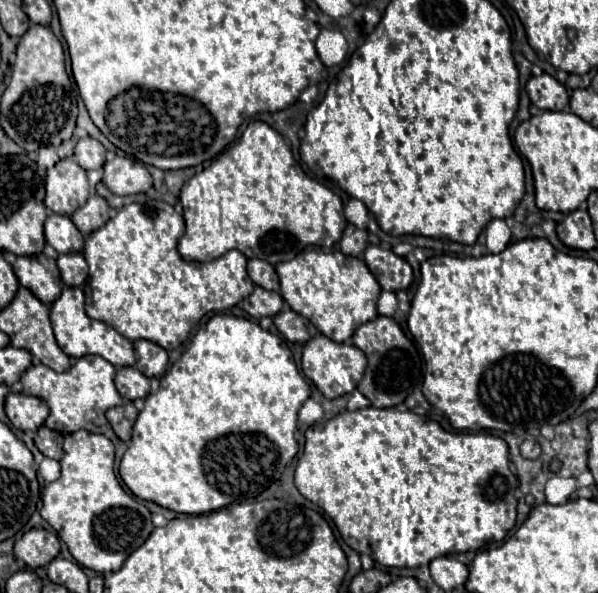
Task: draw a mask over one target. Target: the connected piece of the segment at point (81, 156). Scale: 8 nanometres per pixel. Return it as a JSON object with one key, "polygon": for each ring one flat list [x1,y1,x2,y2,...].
{"polygon":[[84,138,84,140,78,140,74,148,74,156,84,170,94,170,94,168,102,168,106,160,106,148,94,138]]}

